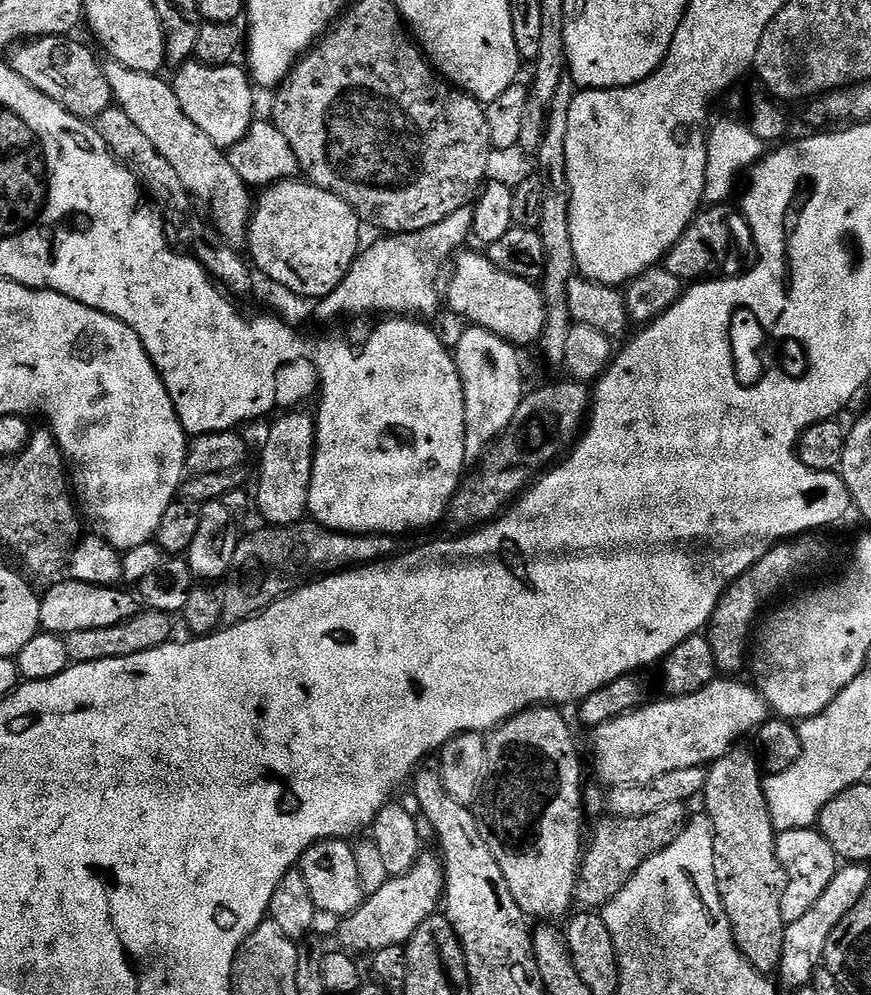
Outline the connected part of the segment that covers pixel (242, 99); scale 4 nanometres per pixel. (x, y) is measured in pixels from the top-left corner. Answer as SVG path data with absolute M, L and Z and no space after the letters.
M199 62L179 65L176 80L171 81L174 94L178 94L178 102L182 102L182 110L210 142L214 142L222 150L227 150L242 142L246 132L250 130L256 108L256 96L252 93L254 81L239 63L226 66L206 66Z

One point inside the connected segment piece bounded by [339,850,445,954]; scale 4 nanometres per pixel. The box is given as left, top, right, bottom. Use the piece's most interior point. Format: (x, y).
(389, 916)

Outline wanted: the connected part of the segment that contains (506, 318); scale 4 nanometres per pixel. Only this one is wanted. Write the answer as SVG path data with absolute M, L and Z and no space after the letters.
M461 251L455 257L456 269L448 280L448 288L446 284L447 311L460 315L469 325L490 330L517 346L535 345L544 333L546 309L543 291L531 280L506 274L506 270L494 266L483 251L468 251Z

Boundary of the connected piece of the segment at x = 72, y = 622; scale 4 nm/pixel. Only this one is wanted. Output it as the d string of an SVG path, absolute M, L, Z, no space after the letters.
M71 578L57 579L53 588L48 588L40 596L40 627L43 631L67 638L70 634L78 634L78 630L102 630L102 626L118 626L130 618L134 618L138 611L138 600L120 586L103 588L86 582L78 582Z

